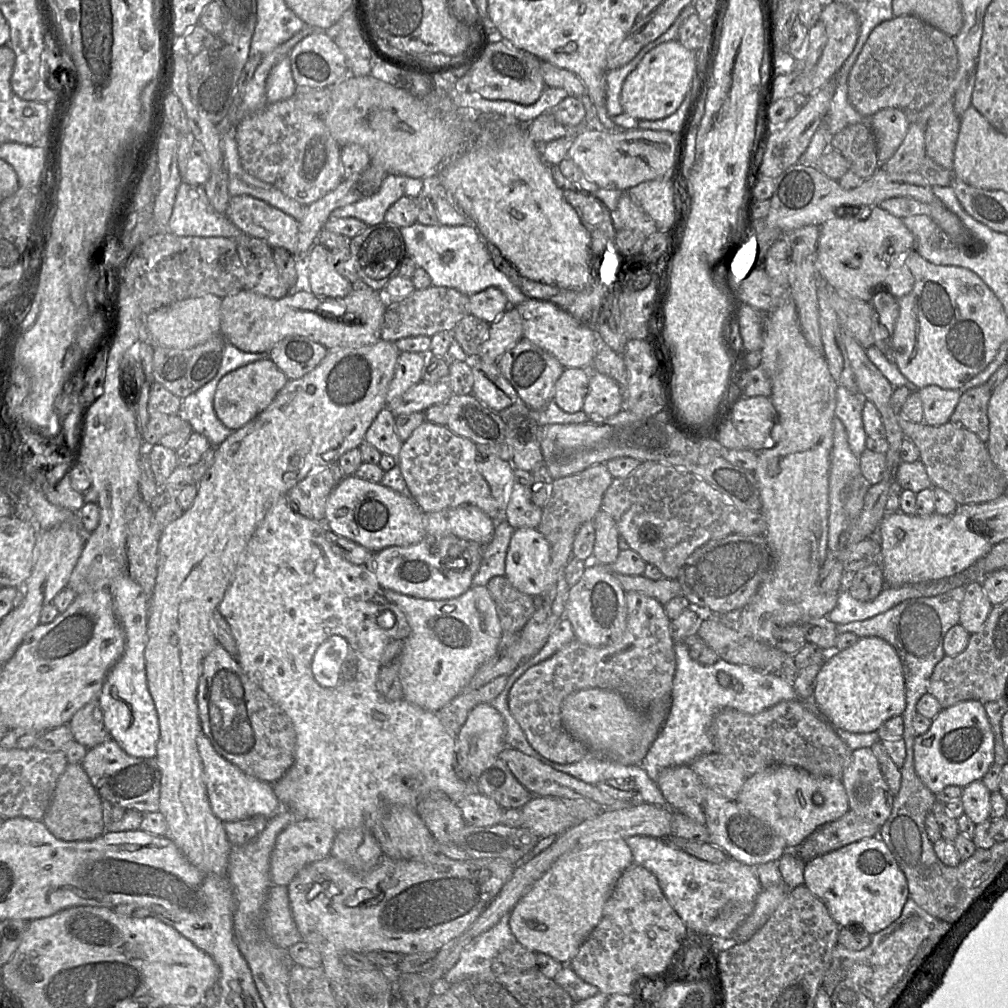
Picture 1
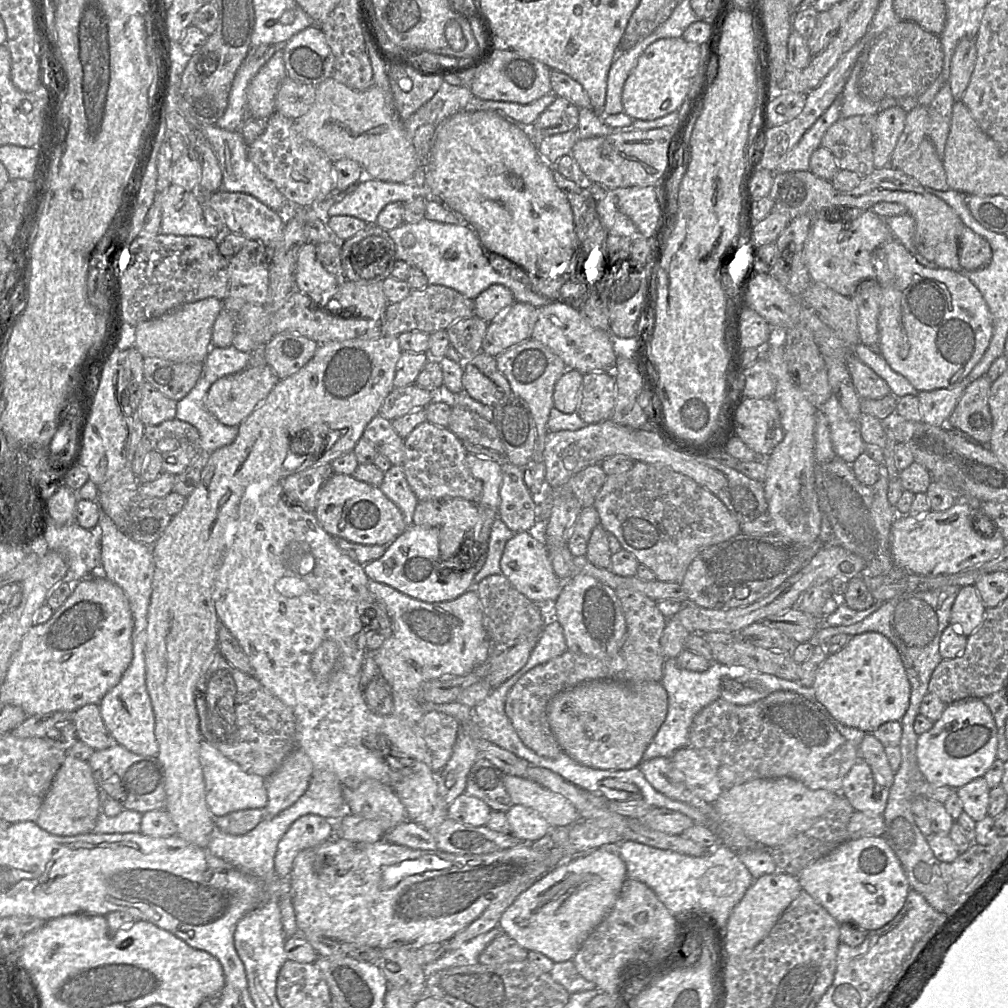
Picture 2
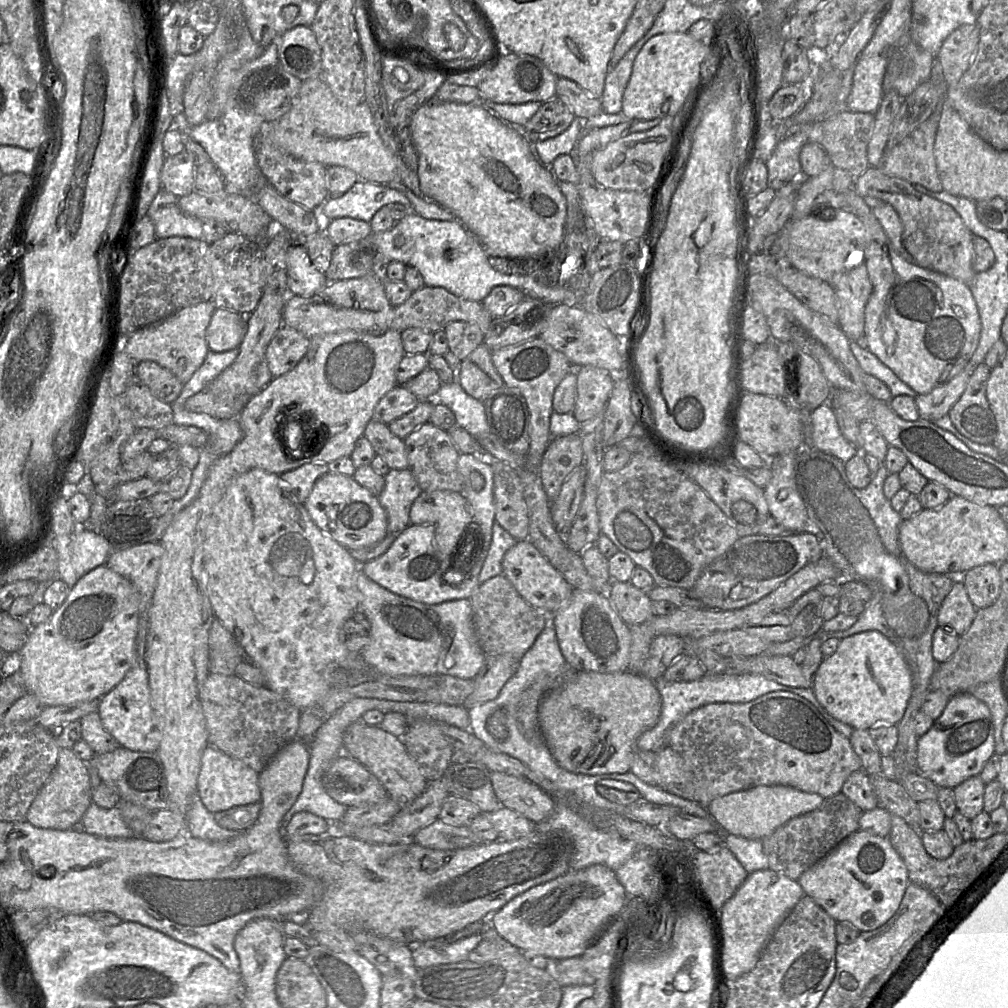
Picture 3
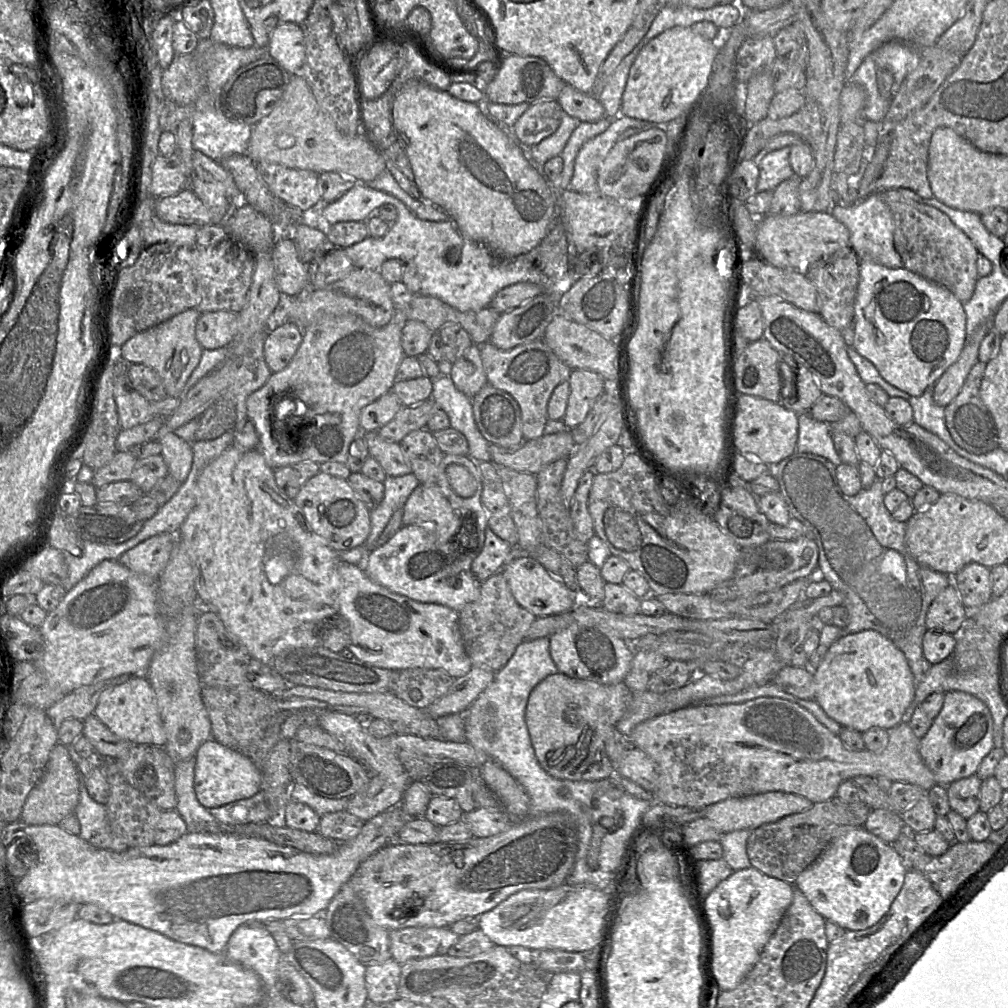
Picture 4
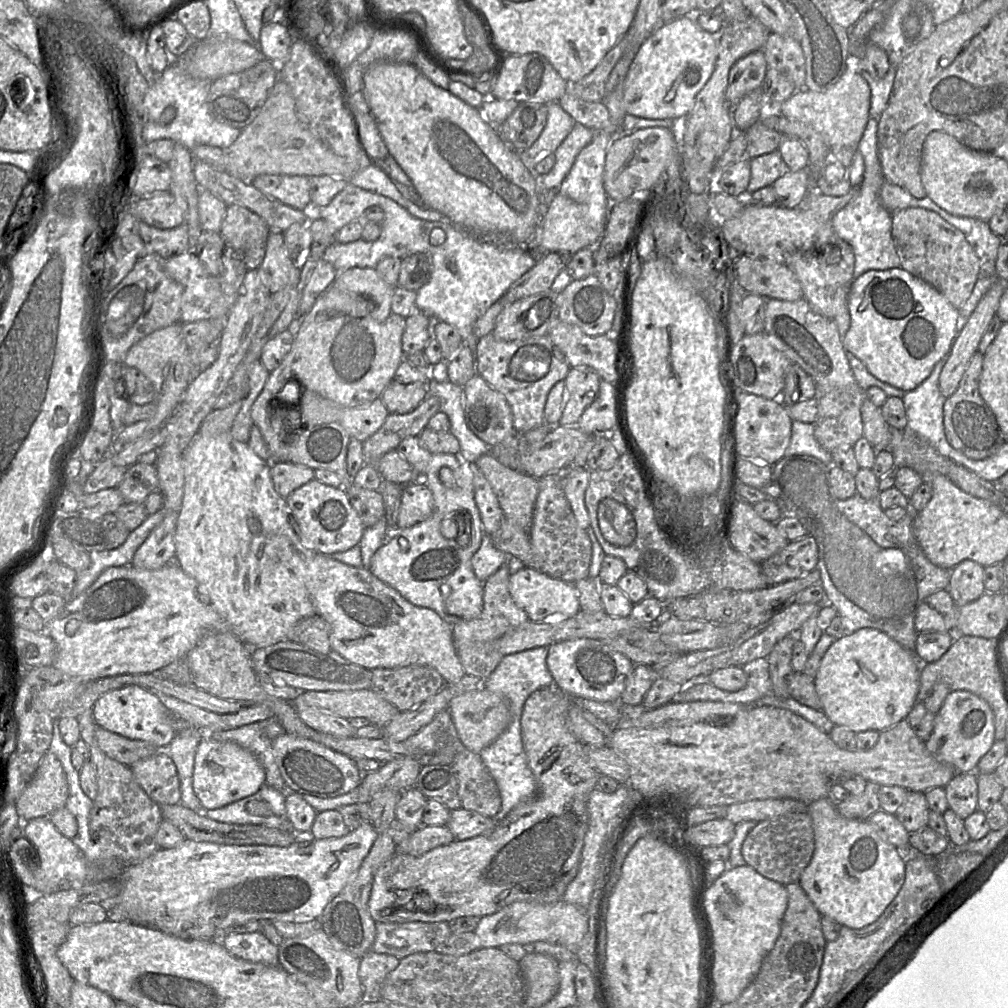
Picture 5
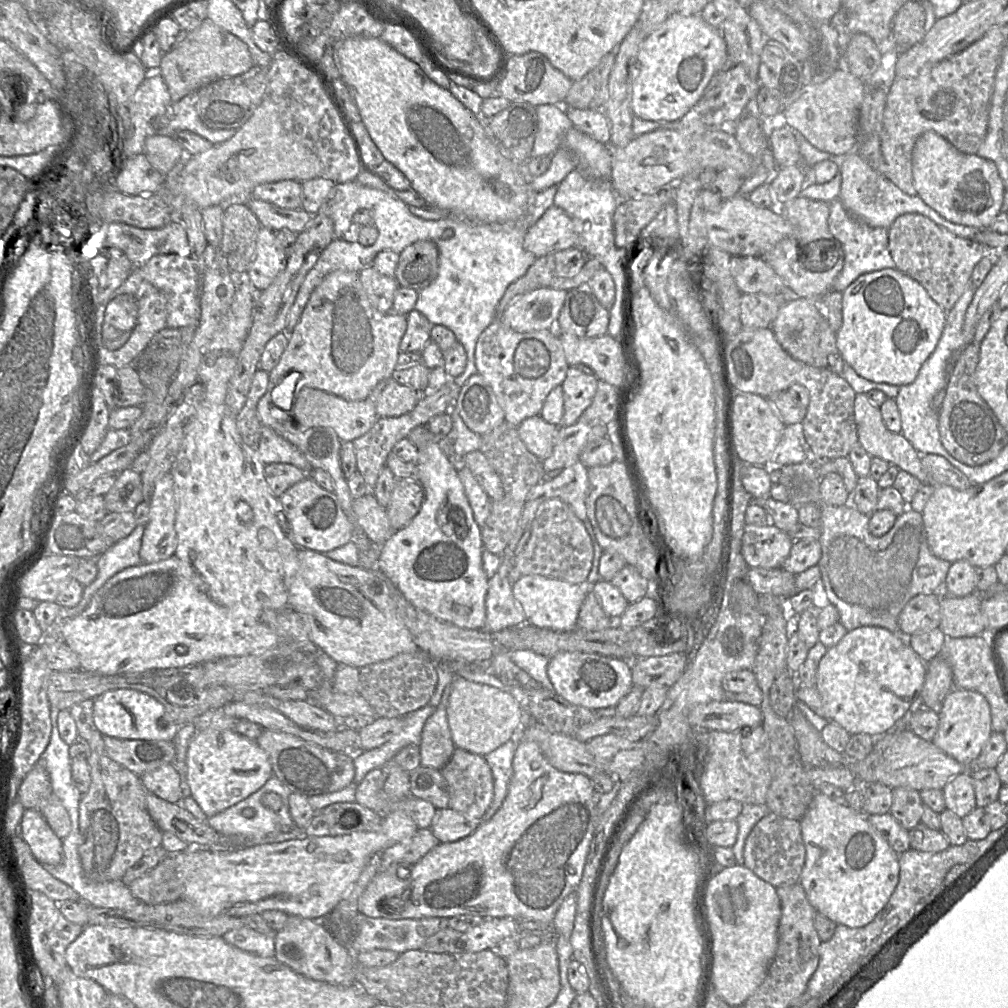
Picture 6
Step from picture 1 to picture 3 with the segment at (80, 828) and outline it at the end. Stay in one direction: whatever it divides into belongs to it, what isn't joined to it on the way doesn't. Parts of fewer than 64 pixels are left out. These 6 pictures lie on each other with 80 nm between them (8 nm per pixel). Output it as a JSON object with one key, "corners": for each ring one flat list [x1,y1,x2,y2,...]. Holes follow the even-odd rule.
{"corners":[[59,748,55,768,31,803,26,821,38,828,69,830,81,819,92,802,88,764,77,758,71,749]]}

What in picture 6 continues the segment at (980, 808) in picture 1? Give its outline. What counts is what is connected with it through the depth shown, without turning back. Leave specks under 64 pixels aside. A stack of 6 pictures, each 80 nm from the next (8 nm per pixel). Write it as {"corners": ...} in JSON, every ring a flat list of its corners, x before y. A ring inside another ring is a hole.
{"corners":[[969,771,951,778,942,791,946,808,960,818,965,817,977,807,973,778]]}

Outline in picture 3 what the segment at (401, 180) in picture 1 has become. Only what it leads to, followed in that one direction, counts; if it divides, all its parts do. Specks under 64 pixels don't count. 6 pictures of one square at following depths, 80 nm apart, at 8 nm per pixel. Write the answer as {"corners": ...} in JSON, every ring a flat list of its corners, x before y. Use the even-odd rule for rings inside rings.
{"corners":[[358,180,346,193,329,197,322,208,323,223,337,218,350,217,370,223,384,206,399,203,412,209,409,199,400,191,386,184]]}

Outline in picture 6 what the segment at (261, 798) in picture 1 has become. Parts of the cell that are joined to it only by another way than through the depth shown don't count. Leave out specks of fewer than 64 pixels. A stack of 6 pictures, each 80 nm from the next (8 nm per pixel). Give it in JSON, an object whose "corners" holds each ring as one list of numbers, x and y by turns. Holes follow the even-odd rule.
{"corners":[[198,730,190,741,186,760,186,793,198,803,207,817,214,816,248,798,272,775,273,769,268,754,256,740,243,736,235,730]]}

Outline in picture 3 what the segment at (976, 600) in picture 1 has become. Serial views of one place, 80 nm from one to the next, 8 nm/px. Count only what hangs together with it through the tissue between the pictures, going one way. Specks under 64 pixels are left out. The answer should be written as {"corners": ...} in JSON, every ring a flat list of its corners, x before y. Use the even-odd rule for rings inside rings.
{"corners":[[955,581,938,611,938,624,941,627,951,626,958,636,962,636,969,630,976,612,963,582]]}

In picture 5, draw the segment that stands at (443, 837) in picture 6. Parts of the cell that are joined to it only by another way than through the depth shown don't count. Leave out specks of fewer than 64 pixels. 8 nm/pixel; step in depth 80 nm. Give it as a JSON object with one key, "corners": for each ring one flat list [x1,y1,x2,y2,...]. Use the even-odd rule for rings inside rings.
{"corners":[[460,808,451,810,446,826,455,840,465,840,490,831,496,823,494,817,483,816,478,812]]}

